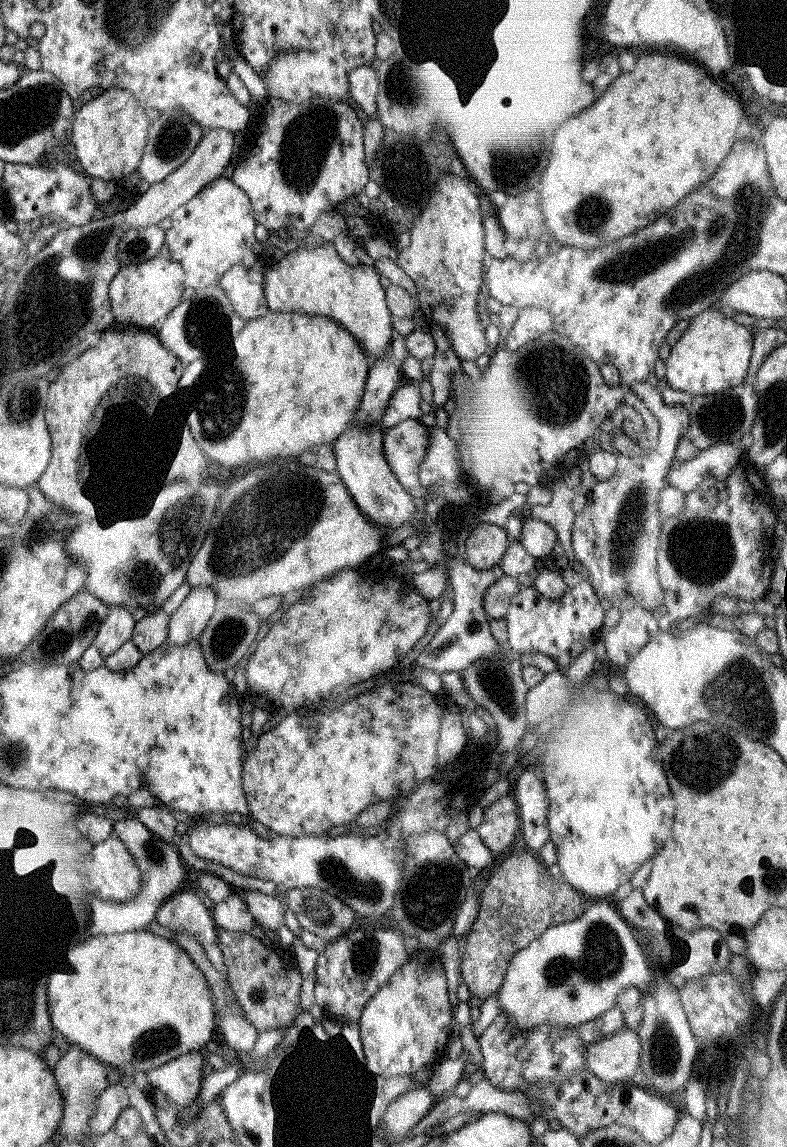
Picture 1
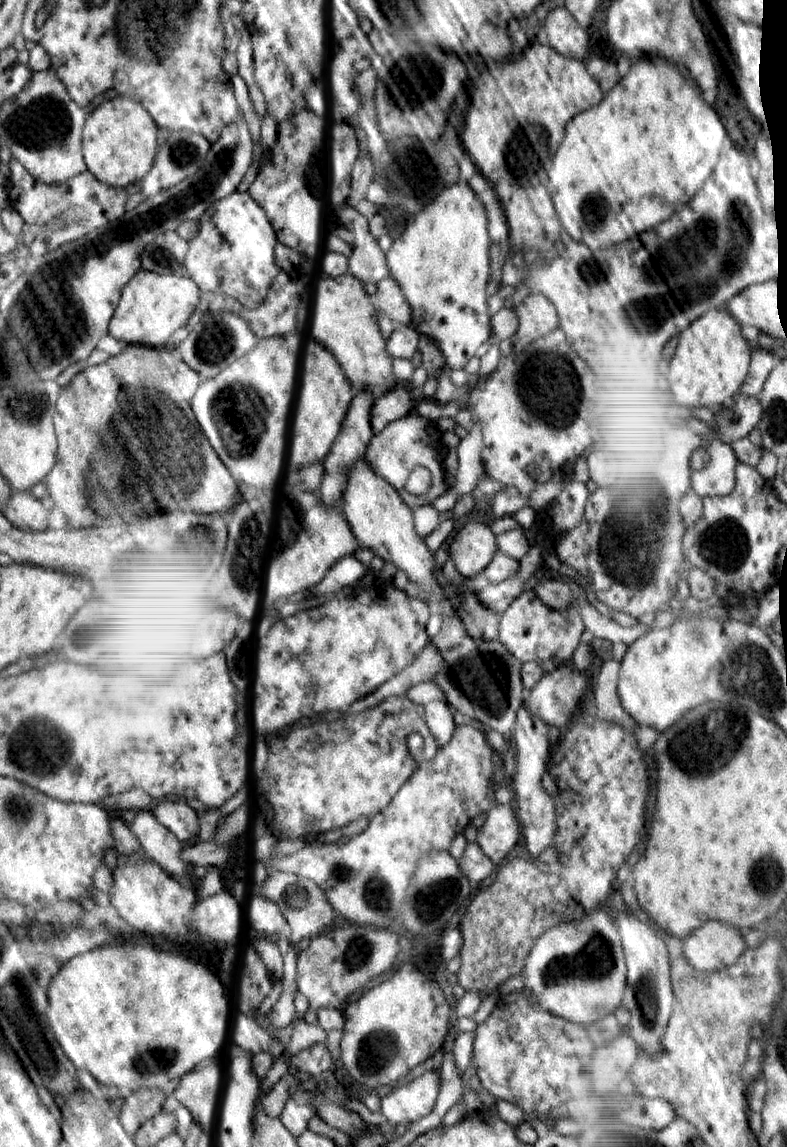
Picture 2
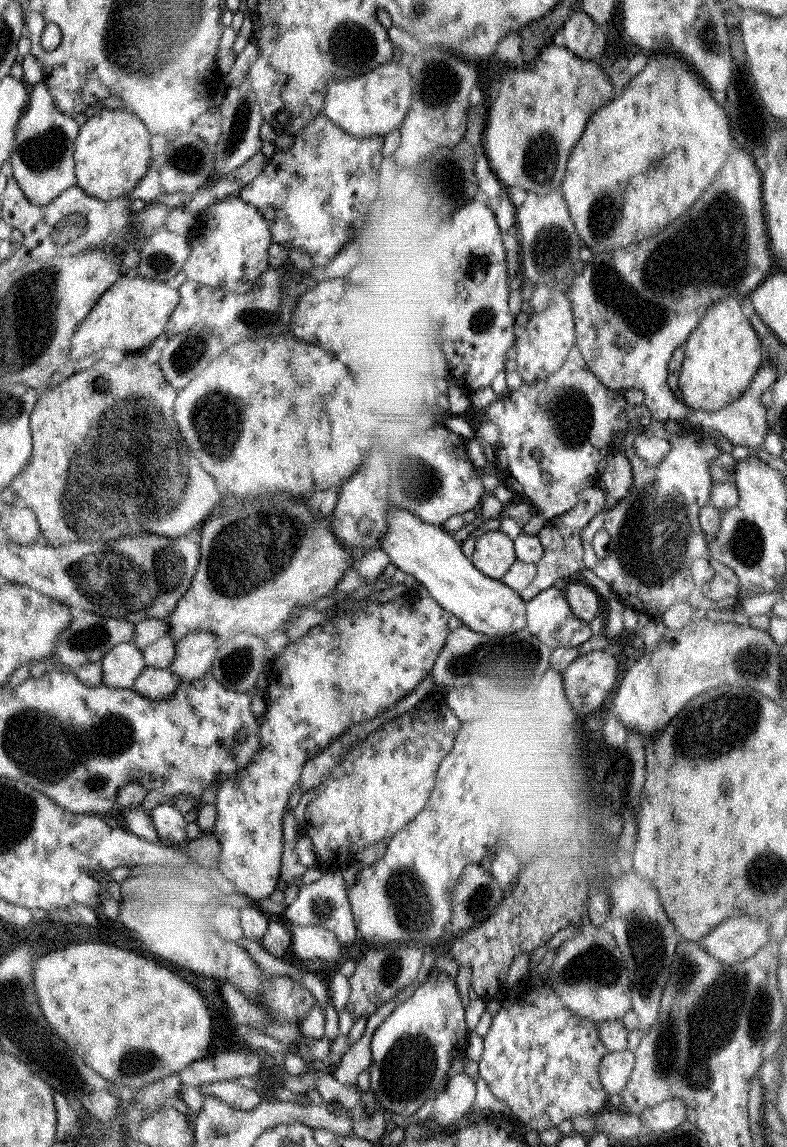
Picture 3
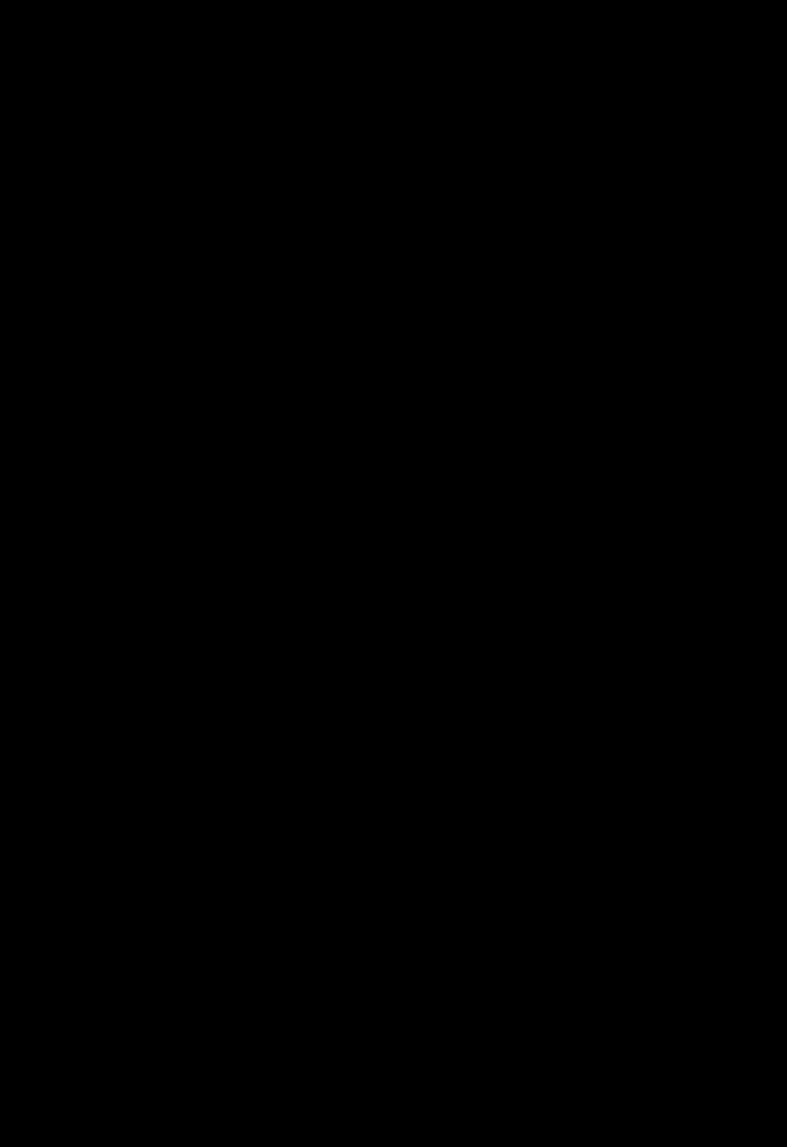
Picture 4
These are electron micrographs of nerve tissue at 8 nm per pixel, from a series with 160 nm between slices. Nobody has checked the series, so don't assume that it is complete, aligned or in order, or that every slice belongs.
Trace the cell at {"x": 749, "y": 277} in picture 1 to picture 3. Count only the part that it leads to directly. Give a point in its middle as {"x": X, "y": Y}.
{"x": 786, "y": 304}

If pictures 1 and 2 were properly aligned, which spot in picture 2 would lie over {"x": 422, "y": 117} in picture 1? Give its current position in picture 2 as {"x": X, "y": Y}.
{"x": 422, "y": 106}

